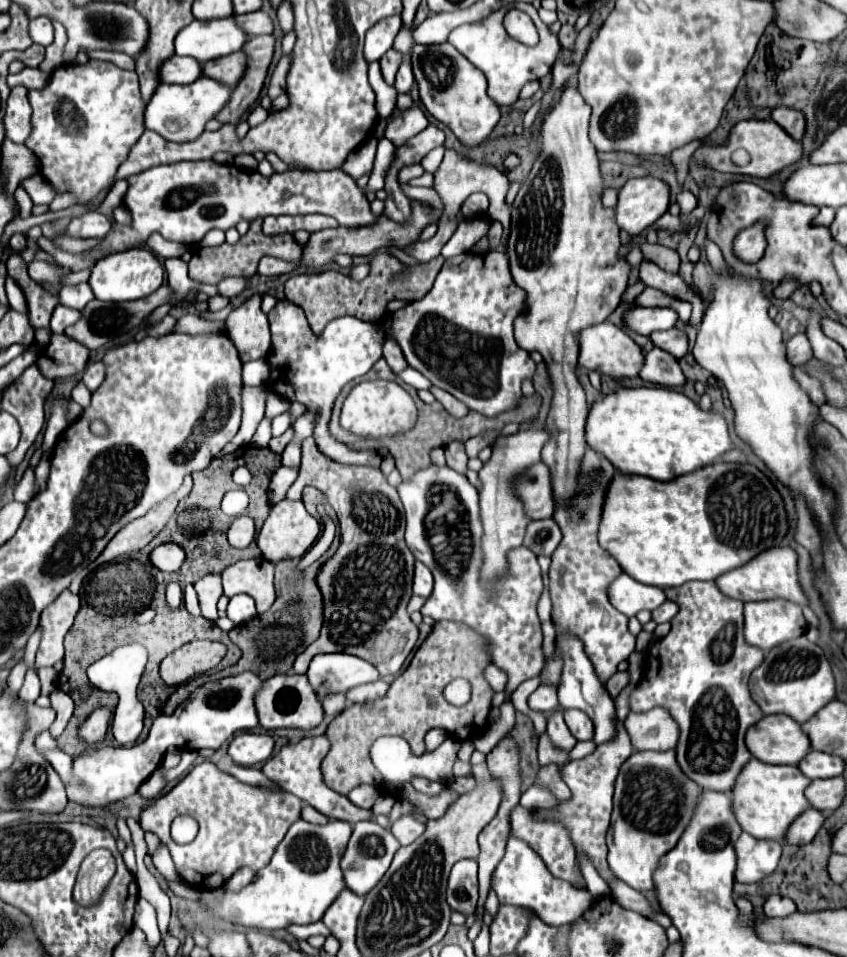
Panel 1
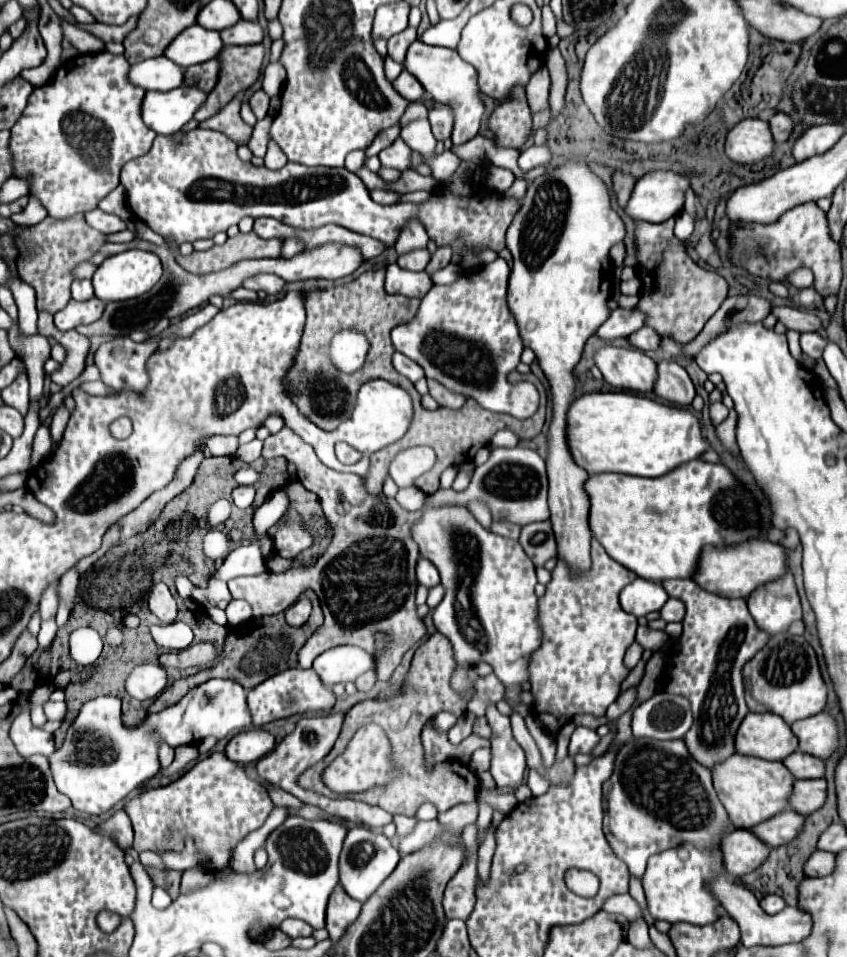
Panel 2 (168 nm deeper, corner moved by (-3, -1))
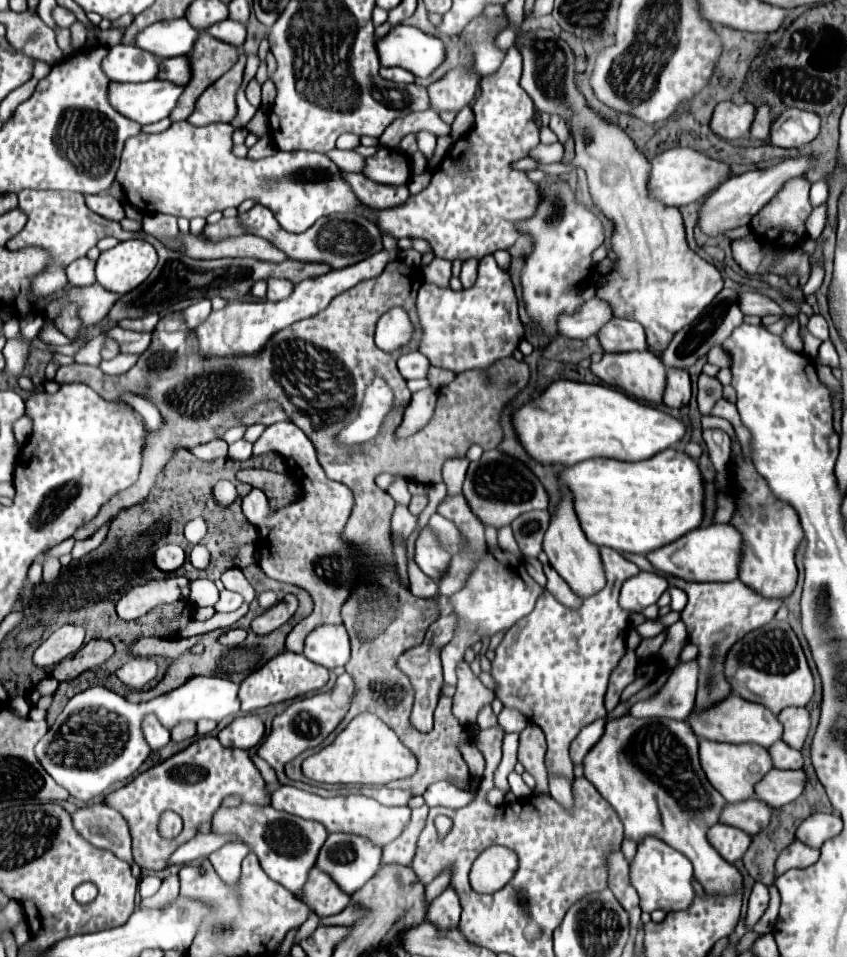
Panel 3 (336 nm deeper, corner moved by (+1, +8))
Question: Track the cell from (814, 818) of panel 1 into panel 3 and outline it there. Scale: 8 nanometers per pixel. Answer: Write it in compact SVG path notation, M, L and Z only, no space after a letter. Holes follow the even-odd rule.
M748 798L746 802L738 802L738 806L726 804L726 810L722 810L720 822L740 828L752 836L768 826L770 814L772 814L770 806L766 806L756 798Z

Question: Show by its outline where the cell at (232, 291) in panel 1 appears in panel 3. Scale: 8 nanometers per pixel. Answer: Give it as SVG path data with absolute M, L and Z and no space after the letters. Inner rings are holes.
M276 278L268 280L268 300L270 302L280 302L282 298L288 298L292 290L294 290L294 284L290 284L288 280L276 280Z

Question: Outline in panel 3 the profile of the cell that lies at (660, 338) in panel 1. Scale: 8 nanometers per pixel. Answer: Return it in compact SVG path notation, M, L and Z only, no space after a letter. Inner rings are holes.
M612 318L612 322L606 322L606 326L598 330L596 338L604 352L642 352L648 348L644 328L638 326L638 322L624 318Z

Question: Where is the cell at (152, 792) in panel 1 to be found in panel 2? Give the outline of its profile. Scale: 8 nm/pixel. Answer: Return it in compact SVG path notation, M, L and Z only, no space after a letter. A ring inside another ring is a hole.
M194 745L178 747L178 749L176 749L176 757L174 757L172 765L170 765L170 767L166 767L166 769L160 769L160 777L170 777L170 775L174 775L174 773L182 771L188 763L196 761L196 759L198 759L198 755L200 755L200 753L198 753L198 749L196 749Z

